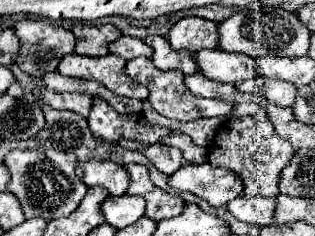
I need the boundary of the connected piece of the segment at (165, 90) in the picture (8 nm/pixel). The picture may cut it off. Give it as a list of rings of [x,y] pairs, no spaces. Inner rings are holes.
[[[132,59],[126,65],[126,73],[130,79],[134,79],[136,83],[142,83],[148,87],[150,95],[148,101],[150,105],[164,117],[168,119],[180,119],[180,121],[194,121],[200,117],[230,117],[232,113],[232,103],[228,101],[220,101],[220,99],[202,99],[202,97],[194,97],[188,87],[184,85],[184,75],[180,71],[160,71],[152,65],[150,59]]]

